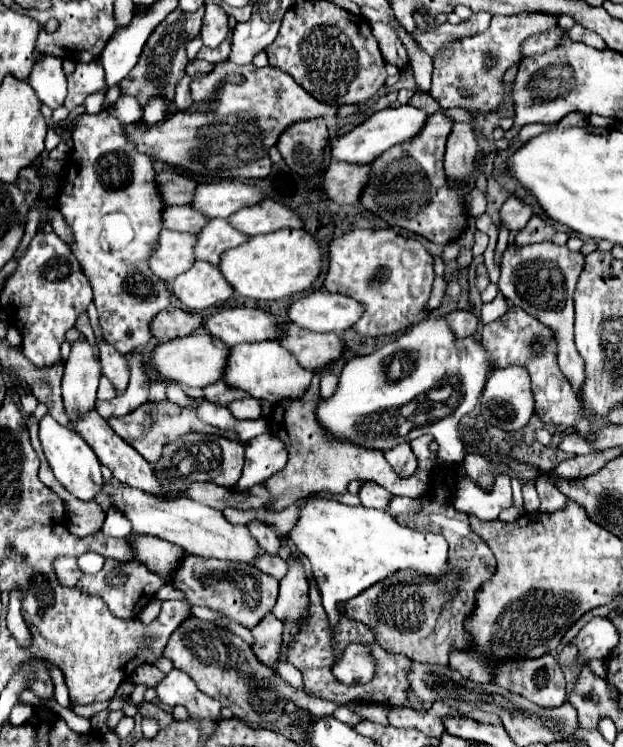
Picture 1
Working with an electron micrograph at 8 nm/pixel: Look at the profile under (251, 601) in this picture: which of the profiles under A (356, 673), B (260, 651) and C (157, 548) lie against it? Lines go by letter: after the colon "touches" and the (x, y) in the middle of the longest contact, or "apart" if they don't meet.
A: apart
B: touches (261, 619)
C: touches (178, 570)

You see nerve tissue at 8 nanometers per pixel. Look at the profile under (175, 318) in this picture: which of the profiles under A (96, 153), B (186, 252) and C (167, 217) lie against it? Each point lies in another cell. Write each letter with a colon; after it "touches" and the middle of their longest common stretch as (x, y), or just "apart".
A: touches (153, 317)
B: apart
C: apart

